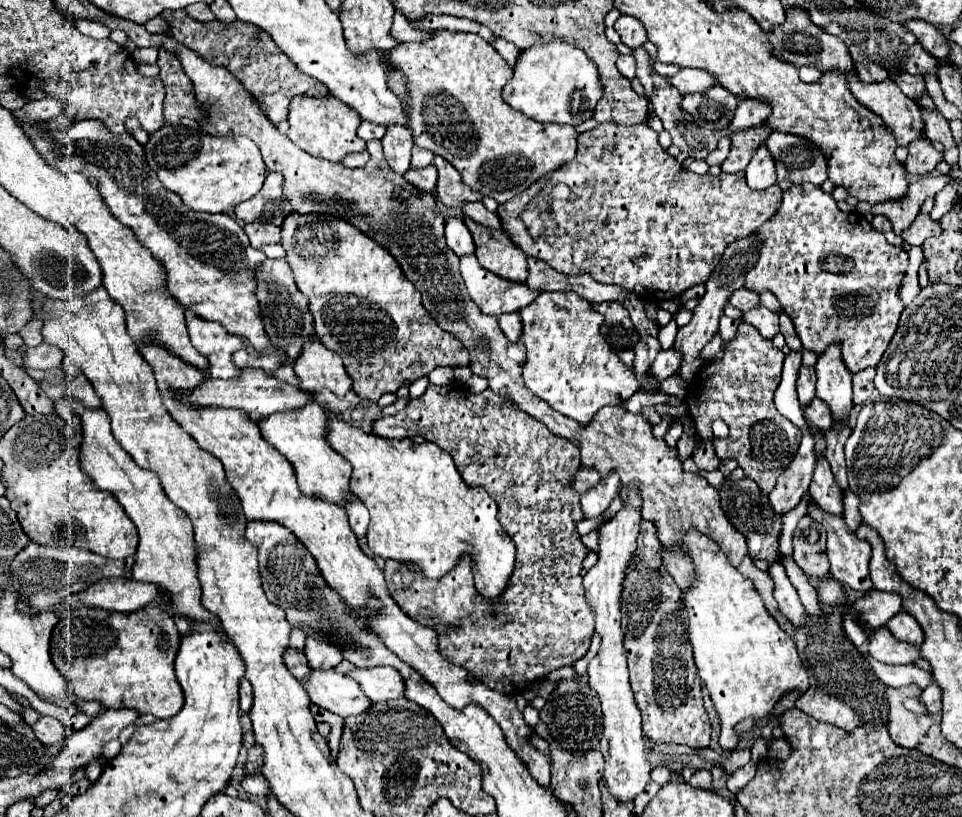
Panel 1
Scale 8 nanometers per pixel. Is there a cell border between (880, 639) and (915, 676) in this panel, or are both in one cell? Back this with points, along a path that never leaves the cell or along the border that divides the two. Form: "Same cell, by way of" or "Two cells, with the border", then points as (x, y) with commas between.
Two cells, with the border (869, 659), (876, 660), (882, 663), (887, 663), (890, 665), (914, 664)

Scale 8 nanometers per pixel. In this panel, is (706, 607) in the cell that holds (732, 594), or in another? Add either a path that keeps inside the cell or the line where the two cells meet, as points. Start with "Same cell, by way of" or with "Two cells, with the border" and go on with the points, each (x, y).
Same cell, by way of (720, 595)

